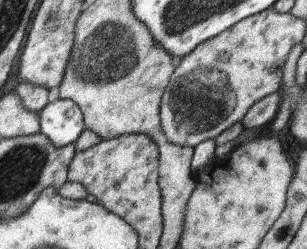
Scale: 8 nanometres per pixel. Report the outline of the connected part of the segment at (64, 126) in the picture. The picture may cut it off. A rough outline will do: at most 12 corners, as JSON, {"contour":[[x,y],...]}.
{"contour":[[70,99],[39,111],[40,133],[57,148],[76,142],[85,129]]}

